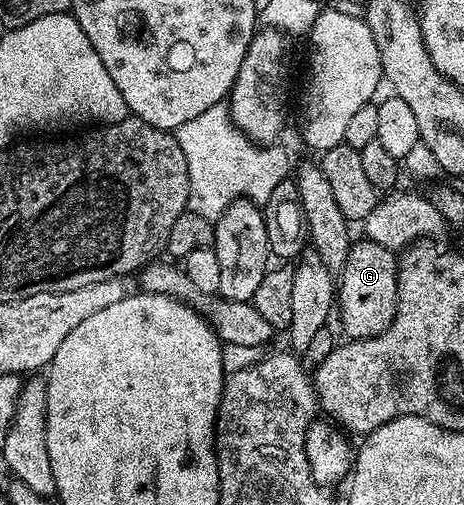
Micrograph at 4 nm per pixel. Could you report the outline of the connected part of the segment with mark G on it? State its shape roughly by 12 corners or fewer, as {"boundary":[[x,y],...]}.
{"boundary":[[367,237],[338,275],[338,319],[349,340],[396,316],[398,259]]}

